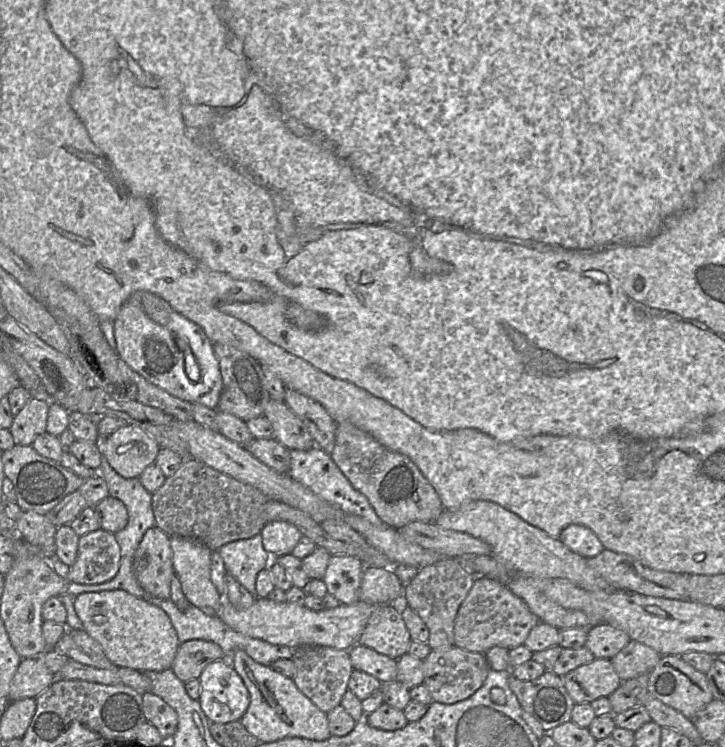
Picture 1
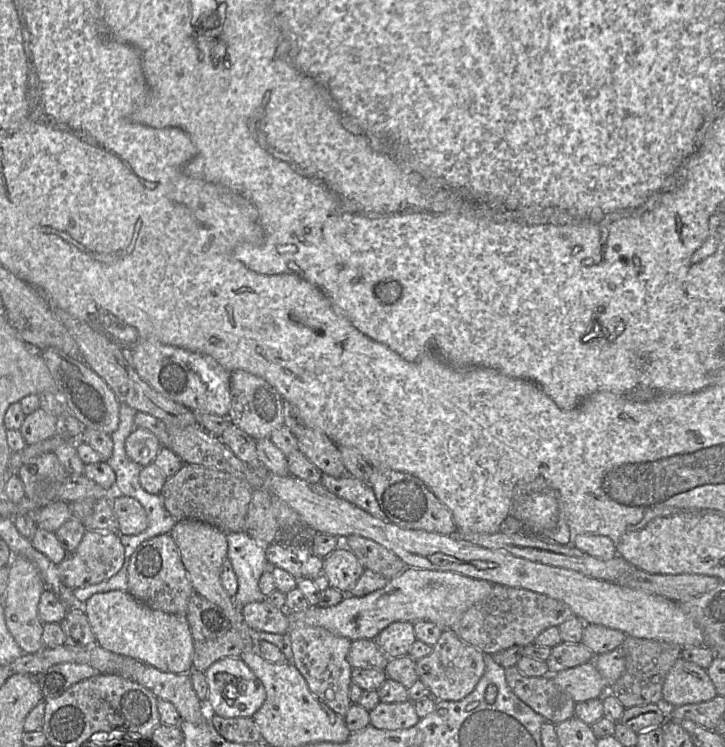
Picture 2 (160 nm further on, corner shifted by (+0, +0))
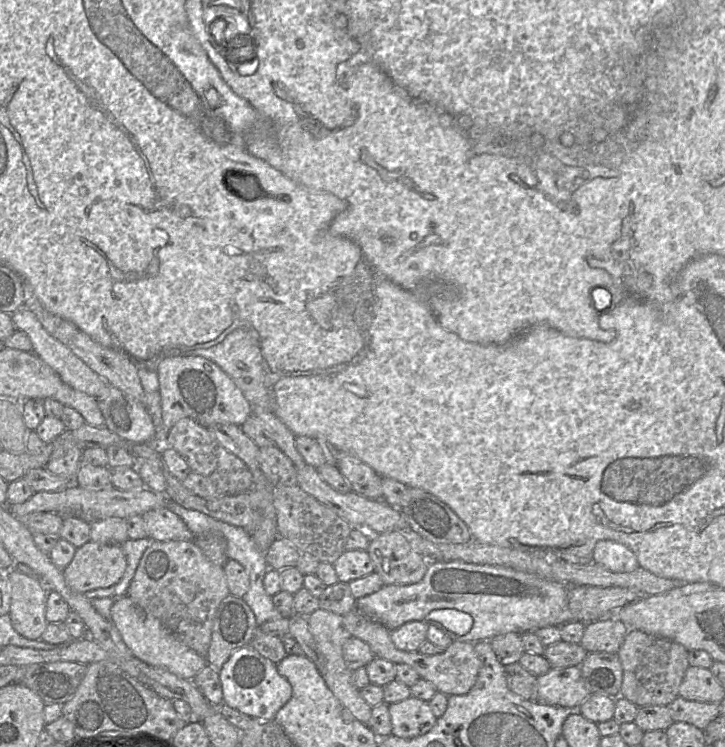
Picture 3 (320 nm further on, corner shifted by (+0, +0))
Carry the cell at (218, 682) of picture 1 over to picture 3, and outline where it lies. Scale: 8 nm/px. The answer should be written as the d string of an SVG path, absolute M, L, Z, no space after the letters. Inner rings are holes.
M250 645L234 651L219 670L223 703L258 721L274 720L276 713L290 700L292 687L279 675L276 664L262 657Z

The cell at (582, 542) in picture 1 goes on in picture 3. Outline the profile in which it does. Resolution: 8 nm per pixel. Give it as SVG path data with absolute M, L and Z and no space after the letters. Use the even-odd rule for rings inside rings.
M608 539L595 544L592 560L613 572L632 572L639 567L636 555L629 548Z

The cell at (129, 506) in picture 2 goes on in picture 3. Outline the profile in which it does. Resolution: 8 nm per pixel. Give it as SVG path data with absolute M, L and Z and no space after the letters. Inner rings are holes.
M167 508L150 510L141 516L147 538L154 541L193 541L195 537L184 521Z

